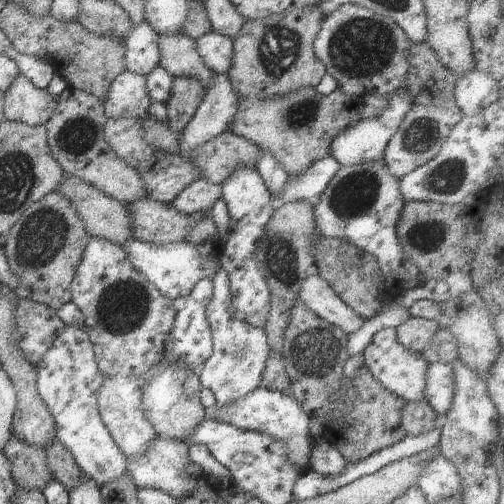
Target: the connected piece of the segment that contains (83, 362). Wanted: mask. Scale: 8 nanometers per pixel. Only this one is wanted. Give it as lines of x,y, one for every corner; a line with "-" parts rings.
65,326
36,367
36,390
54,418
56,439
72,453
81,472
92,478
98,488
128,476
127,458
114,442
98,408
99,390
105,378
98,370
93,344
82,327

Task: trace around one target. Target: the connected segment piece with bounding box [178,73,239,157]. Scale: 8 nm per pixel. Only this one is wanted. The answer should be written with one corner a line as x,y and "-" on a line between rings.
214,73
214,84
206,89
200,106
181,132
178,155
187,155
190,150
197,150
200,144
228,130
238,107
238,94
234,92
229,76

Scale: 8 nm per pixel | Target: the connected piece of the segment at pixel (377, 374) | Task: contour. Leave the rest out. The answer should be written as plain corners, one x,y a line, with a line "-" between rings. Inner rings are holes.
382,328
374,334
367,347
364,349
364,365
368,367
370,374
381,382
381,385
405,402
418,402
425,400
426,370
429,363
419,353
408,350
398,342
395,328

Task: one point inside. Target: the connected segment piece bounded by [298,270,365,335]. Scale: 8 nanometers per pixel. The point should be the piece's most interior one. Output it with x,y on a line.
316,294

